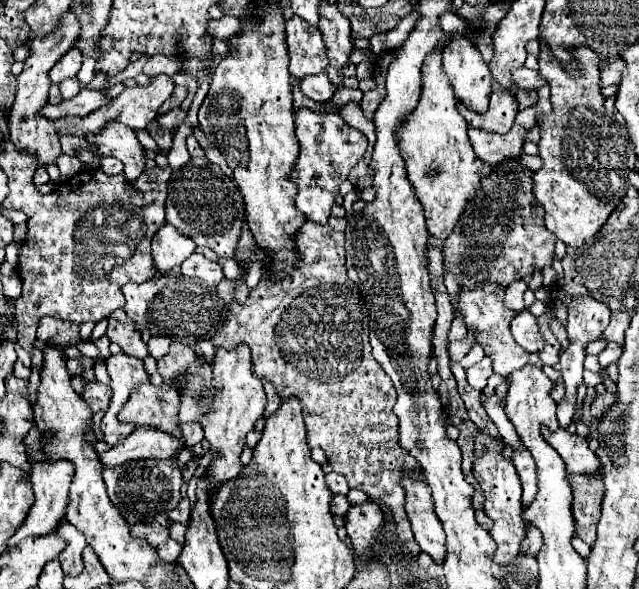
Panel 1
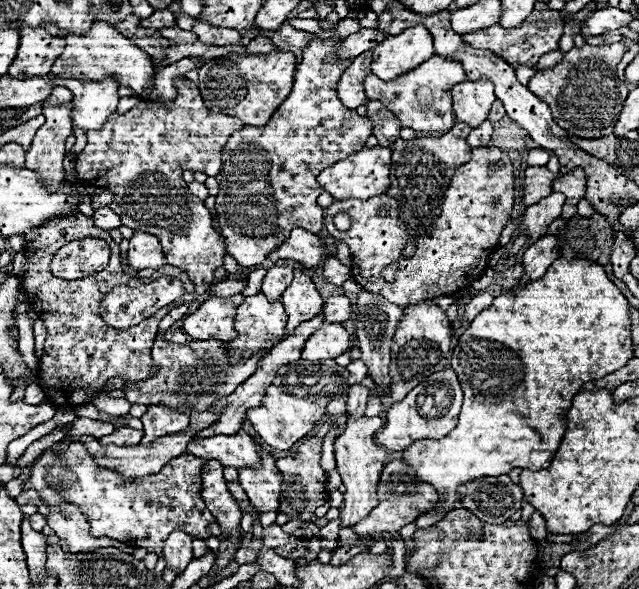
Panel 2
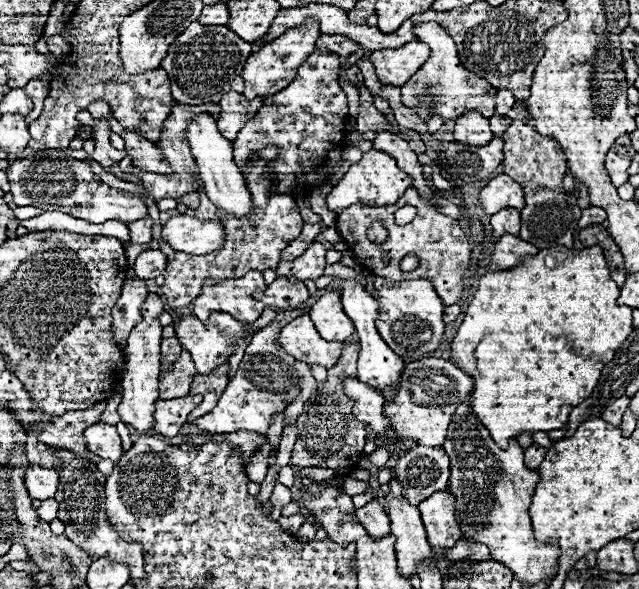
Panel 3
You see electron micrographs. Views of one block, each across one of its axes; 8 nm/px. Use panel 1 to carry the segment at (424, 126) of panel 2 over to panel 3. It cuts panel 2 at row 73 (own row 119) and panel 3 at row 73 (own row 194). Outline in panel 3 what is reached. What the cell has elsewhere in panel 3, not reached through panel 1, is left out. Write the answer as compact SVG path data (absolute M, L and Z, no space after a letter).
M424 22L414 24L414 34L432 48L432 54L428 62L412 76L412 80L402 86L402 104L414 110L424 108L416 110L422 120L428 120L432 110L436 110L444 120L456 120L458 116L472 110L484 114L484 118L490 118L494 114L494 96L498 90L492 88L484 78L478 78L476 74L468 72L460 64L456 44L446 34L446 30L438 26L438 22Z

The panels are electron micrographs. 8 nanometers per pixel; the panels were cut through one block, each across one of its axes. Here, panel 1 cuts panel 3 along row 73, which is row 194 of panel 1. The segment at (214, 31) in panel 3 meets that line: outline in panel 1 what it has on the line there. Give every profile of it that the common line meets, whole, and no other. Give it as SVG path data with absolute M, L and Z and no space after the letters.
M192 158L182 168L174 170L168 180L166 222L172 224L182 236L188 236L196 246L208 246L222 258L232 258L240 242L244 224L244 202L238 186L226 176L218 164L206 158Z

